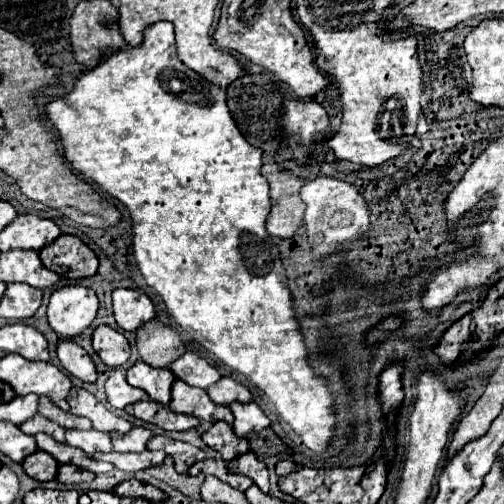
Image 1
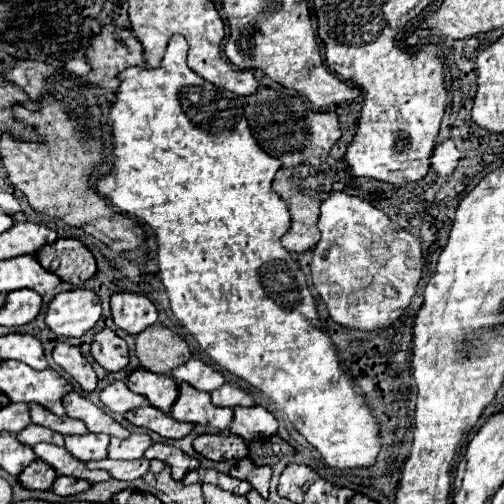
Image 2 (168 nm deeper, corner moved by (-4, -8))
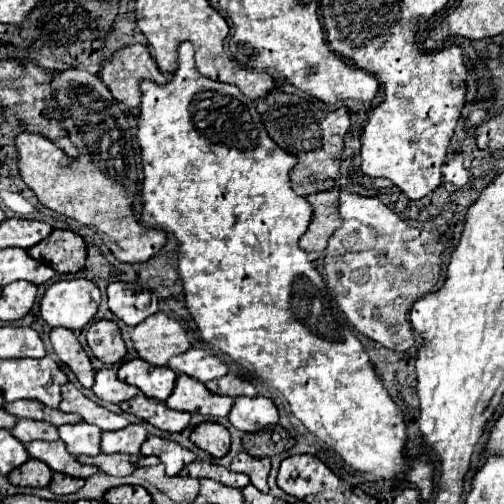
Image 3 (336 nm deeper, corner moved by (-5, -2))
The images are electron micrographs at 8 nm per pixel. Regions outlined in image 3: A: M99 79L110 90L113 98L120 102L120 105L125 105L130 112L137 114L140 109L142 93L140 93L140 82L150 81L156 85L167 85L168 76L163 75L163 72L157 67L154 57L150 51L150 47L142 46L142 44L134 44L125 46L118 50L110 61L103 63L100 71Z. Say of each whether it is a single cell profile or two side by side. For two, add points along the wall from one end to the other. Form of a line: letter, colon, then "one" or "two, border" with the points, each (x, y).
A: one

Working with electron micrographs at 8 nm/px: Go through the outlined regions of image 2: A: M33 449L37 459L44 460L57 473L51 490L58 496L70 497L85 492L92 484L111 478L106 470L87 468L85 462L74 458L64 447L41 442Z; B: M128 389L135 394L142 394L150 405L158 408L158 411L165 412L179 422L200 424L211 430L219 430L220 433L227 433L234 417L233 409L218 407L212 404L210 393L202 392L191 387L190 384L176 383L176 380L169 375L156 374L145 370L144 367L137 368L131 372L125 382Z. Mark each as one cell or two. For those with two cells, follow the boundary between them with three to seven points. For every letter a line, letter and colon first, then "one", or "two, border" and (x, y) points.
A: two, border (57, 475), (70, 475), (82, 478), (91, 484)
B: two, border (179, 383), (178, 392), (169, 413)

